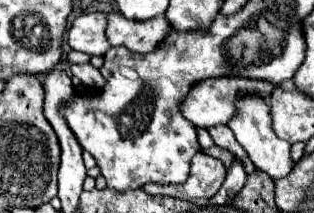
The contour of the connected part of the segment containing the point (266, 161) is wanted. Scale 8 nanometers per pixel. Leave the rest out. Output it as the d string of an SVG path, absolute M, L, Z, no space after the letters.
M257 96L241 98L237 118L229 122L229 128L233 130L237 142L245 148L245 152L247 152L249 160L255 164L255 168L267 172L273 180L287 178L293 172L295 162L291 158L291 144L277 138L275 132L271 130L271 112L269 112L269 106L265 104L263 98L257 98Z

